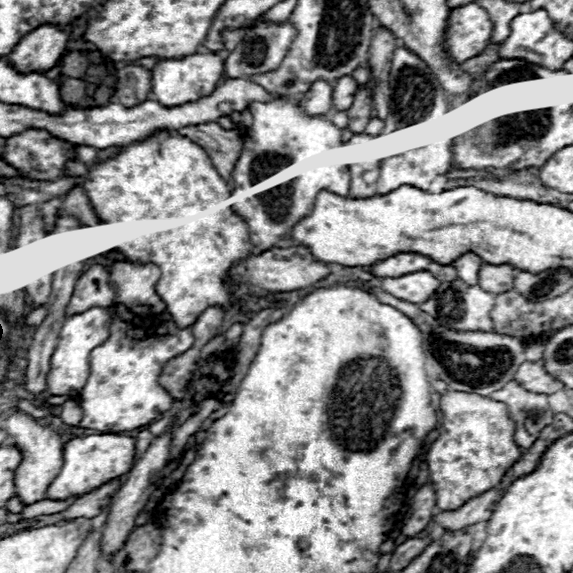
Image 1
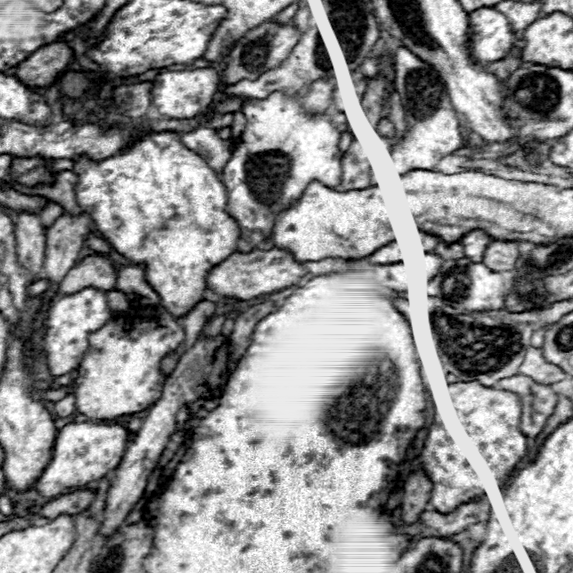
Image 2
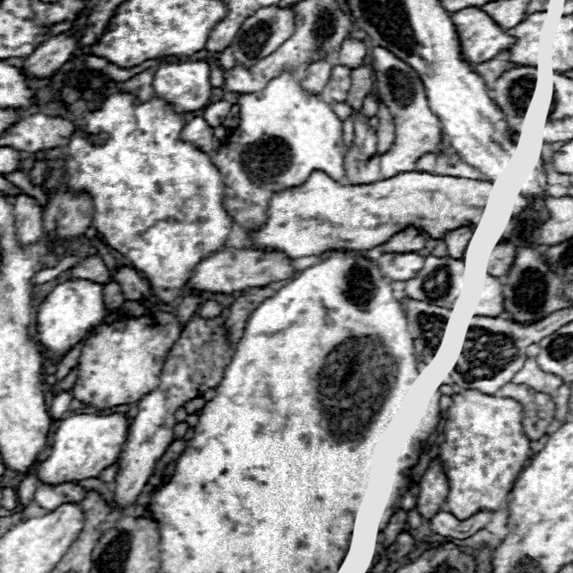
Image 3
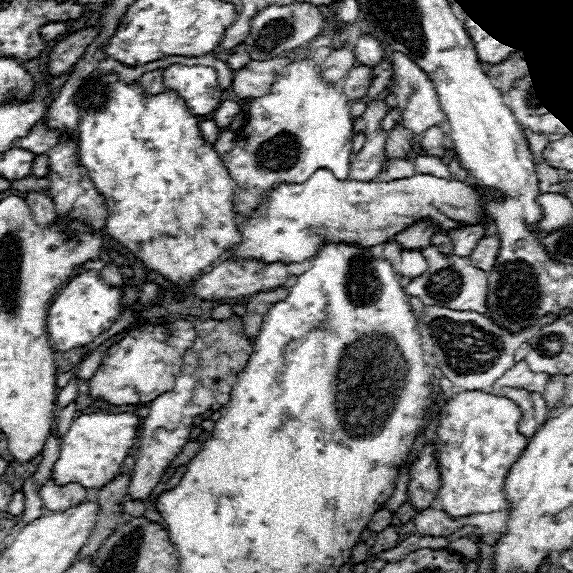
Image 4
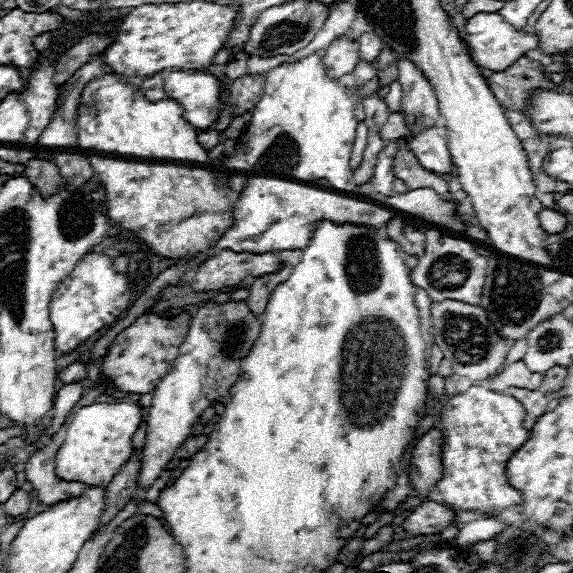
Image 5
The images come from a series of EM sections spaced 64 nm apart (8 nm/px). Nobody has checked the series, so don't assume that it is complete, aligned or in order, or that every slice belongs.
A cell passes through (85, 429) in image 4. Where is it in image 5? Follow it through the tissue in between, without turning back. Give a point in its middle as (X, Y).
(99, 441)

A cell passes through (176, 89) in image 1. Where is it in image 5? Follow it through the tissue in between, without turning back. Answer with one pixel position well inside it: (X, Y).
(199, 94)

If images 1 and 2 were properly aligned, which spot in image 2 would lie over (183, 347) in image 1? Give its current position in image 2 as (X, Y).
(174, 340)

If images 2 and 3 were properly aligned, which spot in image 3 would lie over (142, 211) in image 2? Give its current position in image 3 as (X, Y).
(135, 205)

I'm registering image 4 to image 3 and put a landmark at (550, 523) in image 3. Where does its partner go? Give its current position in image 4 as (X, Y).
(542, 520)

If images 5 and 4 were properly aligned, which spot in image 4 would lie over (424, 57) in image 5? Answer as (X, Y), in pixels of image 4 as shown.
(425, 51)

